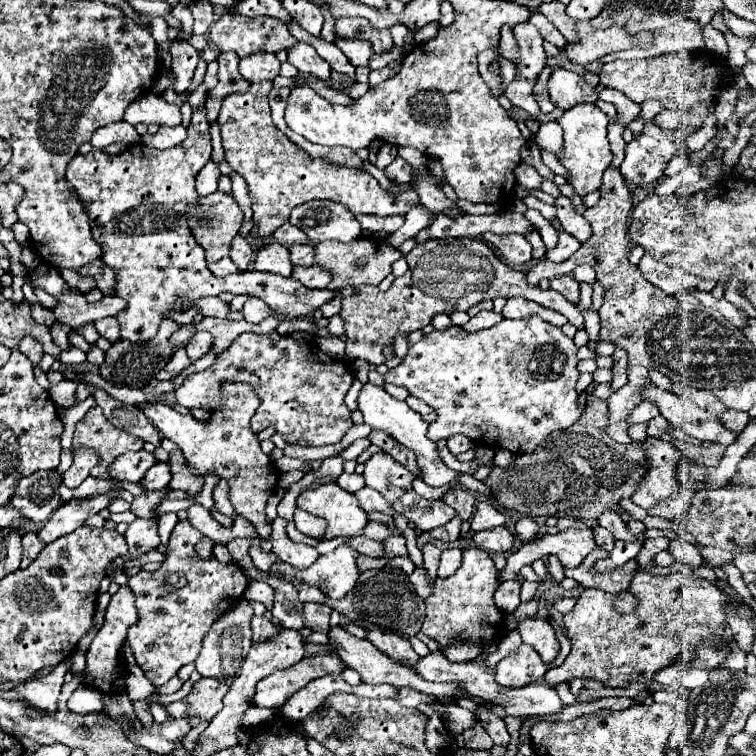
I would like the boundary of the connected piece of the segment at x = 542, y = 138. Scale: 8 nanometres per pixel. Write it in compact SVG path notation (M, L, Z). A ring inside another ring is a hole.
M557 121L541 123L541 127L535 135L535 143L541 149L553 153L555 157L561 157L561 153L563 153L563 131L561 131L559 123Z

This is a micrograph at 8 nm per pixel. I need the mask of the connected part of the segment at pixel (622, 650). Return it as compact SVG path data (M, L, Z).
M637 571L625 591L635 593L635 597L639 597L639 605L631 613L615 613L615 597L619 597L617 593L607 593L601 589L583 591L573 611L563 617L565 635L571 639L571 653L567 655L563 665L549 669L543 675L543 681L547 681L549 685L557 685L563 681L569 683L577 677L593 677L607 687L625 687L629 681L649 683L653 681L653 673L669 665L679 653L683 661L691 661L695 655L695 647L703 639L711 639L713 635L725 641L733 639L731 633L727 631L727 623L721 611L723 605L729 601L729 597L703 577L697 577L693 573L683 573L683 571L665 575L665 577Z

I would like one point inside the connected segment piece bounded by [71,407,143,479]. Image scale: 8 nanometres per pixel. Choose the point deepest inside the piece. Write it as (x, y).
(94, 432)

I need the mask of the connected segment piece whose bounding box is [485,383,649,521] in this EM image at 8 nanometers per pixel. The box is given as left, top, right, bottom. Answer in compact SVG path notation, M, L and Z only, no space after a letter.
M591 383L585 389L587 409L575 425L571 425L565 431L551 433L551 437L547 437L547 443L543 447L539 447L535 453L519 455L513 461L513 465L509 465L507 469L495 467L491 471L491 475L485 479L485 483L495 489L497 505L501 505L505 509L525 513L525 515L531 515L531 517L565 515L567 513L567 515L571 515L575 519L581 519L581 521L599 519L599 515L603 515L605 509L611 509L615 513L625 511L625 509L621 509L619 501L633 497L635 491L639 489L639 483L647 475L647 469L649 469L647 451L641 443L619 445L617 441L611 441L611 437L607 437L607 417L609 417L607 401L593 395L595 387L597 387L597 383Z

